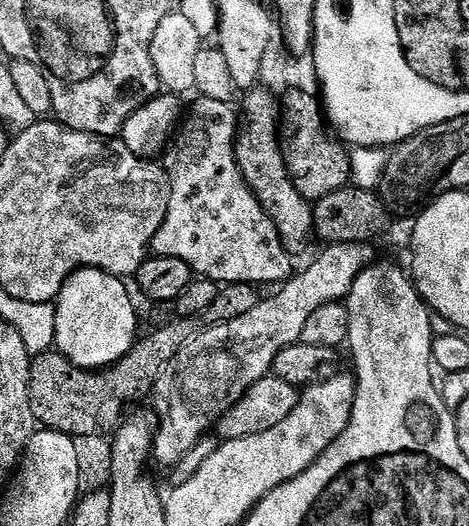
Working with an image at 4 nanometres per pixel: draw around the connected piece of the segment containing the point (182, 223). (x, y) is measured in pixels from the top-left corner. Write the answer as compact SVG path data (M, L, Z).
M201 97L196 100L197 101L191 106L191 108L189 105L188 111L185 113L180 127L174 132L173 137L164 152L164 159L166 158L166 161L164 161L164 167L166 170L166 176L170 179L170 201L168 202L168 214L160 226L160 230L156 230L156 234L150 243L150 252L156 256L180 258L180 262L188 262L188 266L199 277L212 280L219 286L229 286L231 284L253 284L255 286L263 286L262 284L274 284L273 286L281 285L283 282L289 280L291 276L295 275L295 257L288 250L284 250L284 246L280 242L280 234L276 230L272 218L268 218L268 214L260 206L256 194L252 194L252 190L246 185L244 178L240 174L240 166L236 162L236 154L234 153L234 139L238 136L239 113L236 111L233 103L217 101L208 97Z

